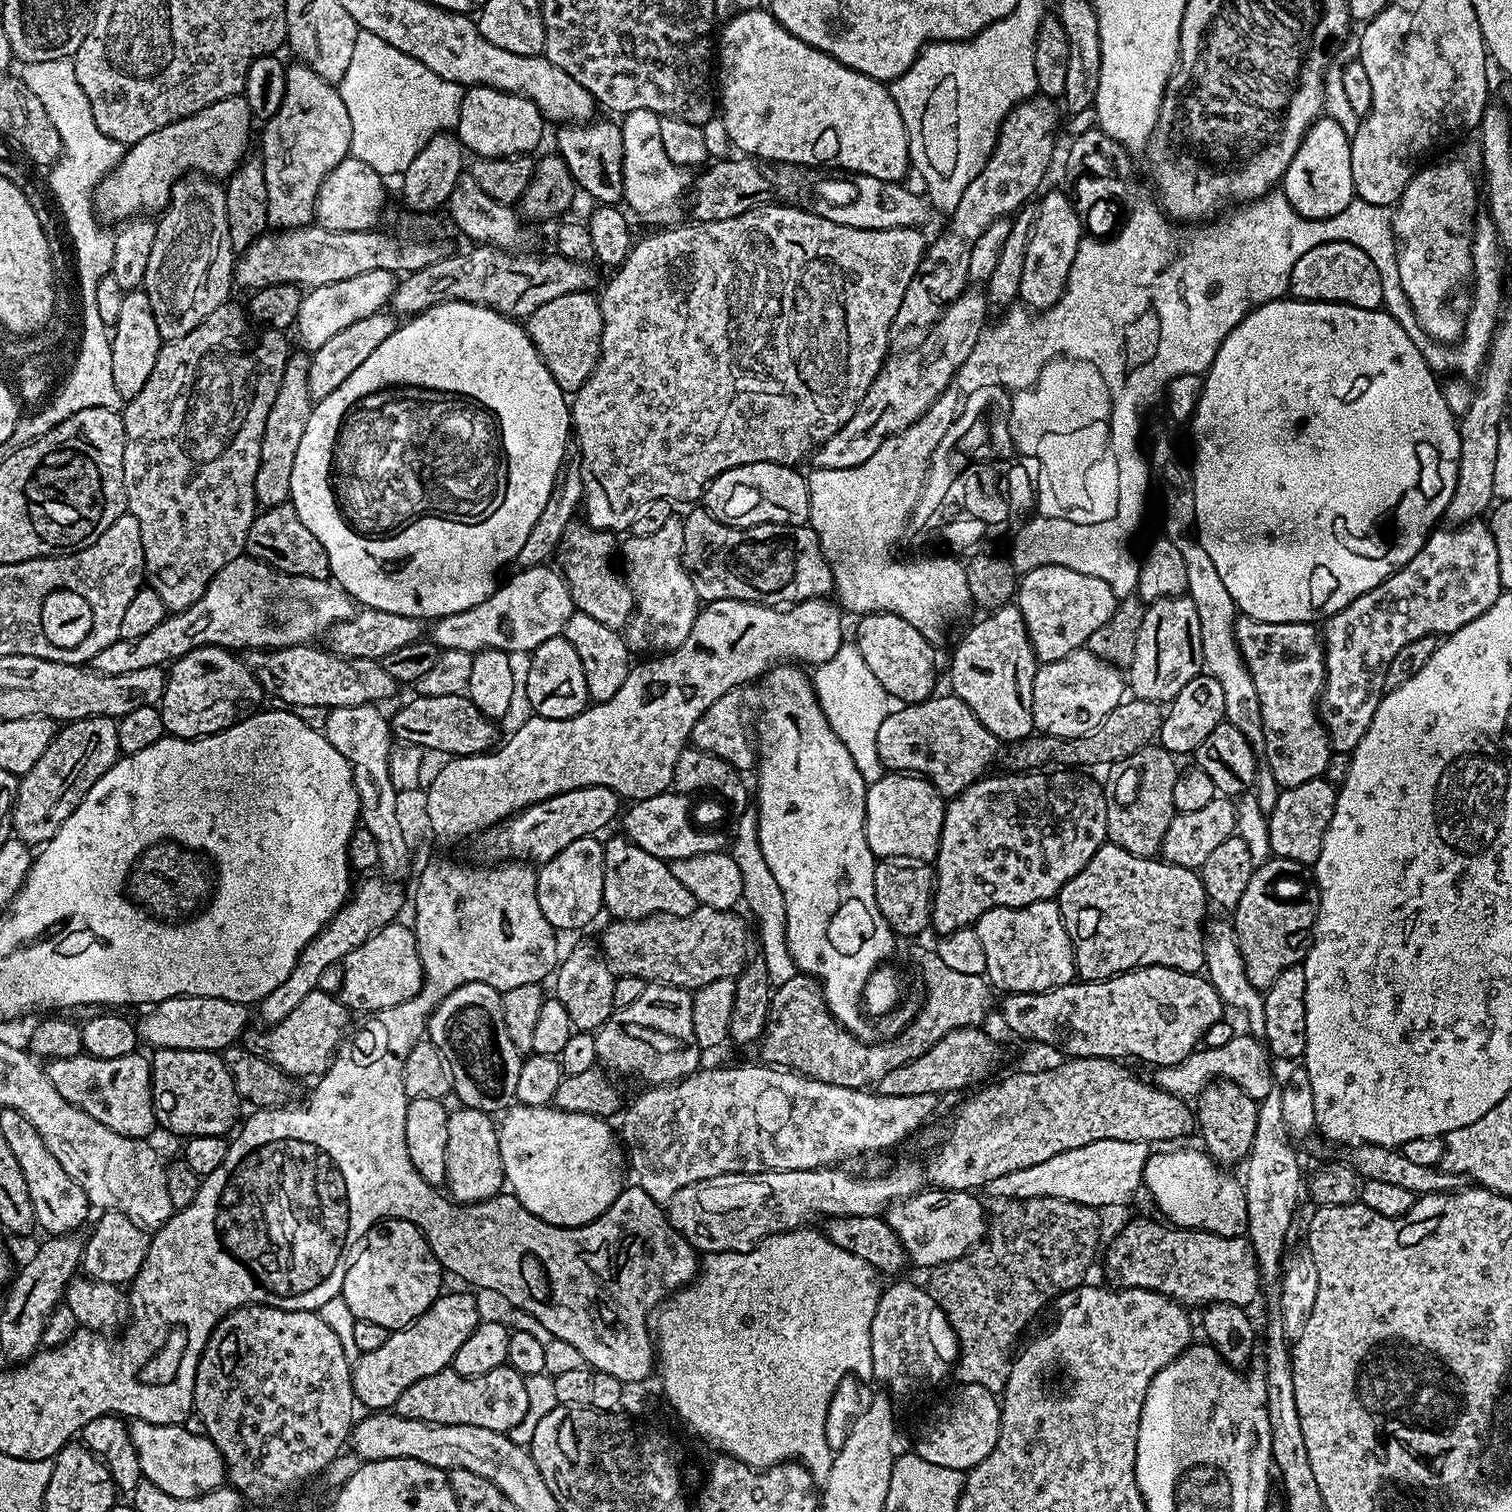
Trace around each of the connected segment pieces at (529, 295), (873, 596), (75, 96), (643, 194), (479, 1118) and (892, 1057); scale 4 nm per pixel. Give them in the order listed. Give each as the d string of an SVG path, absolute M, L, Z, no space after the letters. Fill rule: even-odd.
M481 244L479 246L472 246L469 252L460 252L460 250L453 251L451 256L442 258L442 262L433 262L431 266L422 266L422 270L414 270L407 274L401 275L396 283L396 289L390 301L390 308L397 317L406 318L417 316L419 312L424 312L427 308L433 308L439 304L445 304L447 300L457 300L458 302L470 302L471 304L481 304L487 308L493 308L495 312L501 312L503 316L510 316L513 318L527 318L530 314L534 314L534 310L538 310L538 306L546 306L546 302L550 302L553 298L562 298L562 294L570 294L571 292L586 292L595 289L596 272L592 269L591 263L582 260L567 260L565 256L559 254L551 254L552 256L520 256L524 254L517 254L512 250L505 250L503 248L494 248L490 244Z
M914 422L903 434L882 442L882 446L878 446L878 450L874 450L874 454L870 454L870 458L866 458L866 462L862 462L862 466L839 467L838 470L815 468L811 469L807 475L808 489L810 490L809 525L819 533L821 543L824 545L824 556L827 558L832 570L834 592L835 595L840 595L840 600L838 599L839 607L845 613L856 612L857 617L866 616L869 612L892 612L898 618L906 618L906 622L910 622L910 626L914 626L923 636L929 638L936 638L936 635L944 628L944 620L954 619L959 614L960 608L969 607L971 601L970 586L967 584L967 570L960 560L959 562L955 560L954 555L931 556L927 560L905 562L895 551L892 550L891 552L892 544L896 546L907 542L908 539L912 538L912 532L916 532L918 522L905 520L905 513L910 512L912 502L914 502L914 498L916 498L916 494L918 494L918 490L922 486L924 472L932 470L934 460L936 460L934 452L928 452L928 456L920 456L920 424Z
M71 59L30 62L19 70L19 79L23 80L30 90L34 90L38 102L46 106L46 114L50 114L54 130L58 130L62 155L49 169L48 184L60 210L58 214L72 251L72 264L74 262L76 266L82 332L74 364L58 394L49 395L43 404L36 408L38 410L34 414L20 416L15 424L14 434L8 439L9 449L20 448L39 437L44 437L55 426L66 422L67 418L81 410L102 408L119 411L124 404L118 390L114 388L111 333L108 325L102 322L97 305L98 285L102 278L111 273L114 234L110 230L103 230L104 226L95 214L94 199L96 185L120 163L126 148L125 145L106 138L106 134L98 130L98 122L94 122L94 110L90 110L90 98L86 98L86 90L78 86L78 74L74 74Z
M634 110L625 112L620 124L622 134L622 186L624 187L623 203L629 204L644 220L654 220L668 226L673 223L680 203L685 203L694 184L694 176L689 169L670 162L666 146L662 146L660 116L655 112Z
M453 1107L446 1122L447 1195L457 1204L477 1204L492 1196L501 1195L505 1184L497 1121L482 1110Z
M924 948L917 950L916 964L920 967L921 978L924 979L924 1005L921 1006L920 1013L909 1022L908 1029L901 1036L896 1036L885 1044L864 1044L868 1042L853 1036L847 1028L838 1024L835 1015L830 1011L829 1001L825 999L824 989L811 976L795 974L796 976L790 977L781 988L779 985L772 993L764 1035L758 1041L761 1056L759 1059L765 1065L799 1072L801 1076L808 1076L811 1080L821 1080L827 1084L846 1088L867 1089L869 1086L876 1086L890 1070L898 1070L911 1060L926 1054L939 1039L951 1031L959 1028L975 1028L984 1024L983 1020L987 1018L988 1011L991 1008L993 1011L994 1008L994 1000L992 1004L994 992L984 976L961 974L959 970L946 966L946 962L938 958L935 950L928 949L927 952Z

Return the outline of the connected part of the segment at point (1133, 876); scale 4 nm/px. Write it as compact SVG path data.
M1106 842L1096 851L1094 858L1090 858L1090 862L1086 862L1086 866L1082 866L1082 870L1078 870L1078 874L1074 874L1074 878L1070 878L1064 883L1058 897L1058 903L1064 925L1070 934L1070 942L1076 959L1076 974L1081 981L1109 980L1111 976L1117 976L1120 972L1133 972L1136 968L1145 968L1146 966L1166 966L1167 968L1176 968L1180 972L1194 973L1199 973L1204 967L1204 941L1206 939L1204 915L1207 914L1208 908L1210 909L1210 901L1200 881L1199 871L1195 868L1169 864L1163 858L1135 856L1122 850L1122 846Z

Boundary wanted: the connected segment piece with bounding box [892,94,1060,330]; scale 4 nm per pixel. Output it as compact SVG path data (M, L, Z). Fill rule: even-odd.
M1039 94L1033 96L1033 100L1021 100L1008 113L987 162L979 165L974 182L970 182L970 186L955 197L956 205L952 208L948 225L941 230L940 237L933 244L931 241L925 247L922 262L910 286L906 286L906 294L902 294L902 306L898 306L893 329L931 328L945 308L969 287L970 254L974 250L974 242L982 238L986 226L1019 212L1031 201L1028 199L1036 191L1041 191L1040 183L1052 164L1052 151L1056 148L1056 123L1060 116L1056 113L1055 99Z

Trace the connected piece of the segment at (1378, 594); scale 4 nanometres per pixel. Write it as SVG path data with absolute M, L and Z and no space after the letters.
M1483 519L1471 520L1466 526L1456 526L1452 532L1433 531L1428 541L1390 578L1383 580L1374 590L1354 598L1350 606L1327 617L1322 628L1324 641L1324 693L1320 696L1318 711L1333 752L1352 753L1362 742L1362 734L1378 710L1378 702L1384 696L1383 682L1387 668L1395 655L1412 640L1423 636L1440 638L1451 636L1466 622L1478 618L1498 602L1501 594L1500 571L1498 570L1498 542L1491 527Z

